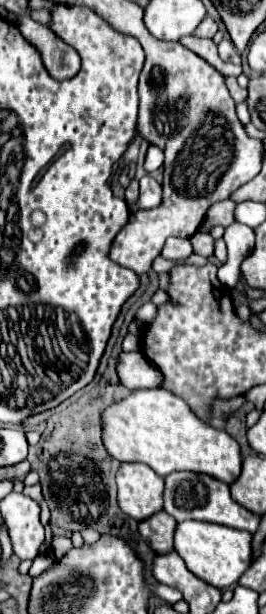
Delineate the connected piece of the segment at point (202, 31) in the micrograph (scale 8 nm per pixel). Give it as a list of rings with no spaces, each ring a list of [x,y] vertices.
[[[205,16],[203,22],[201,22],[201,24],[197,26],[197,30],[195,30],[195,36],[199,36],[199,38],[213,38],[215,32],[217,32],[215,20],[213,20],[211,16]]]

